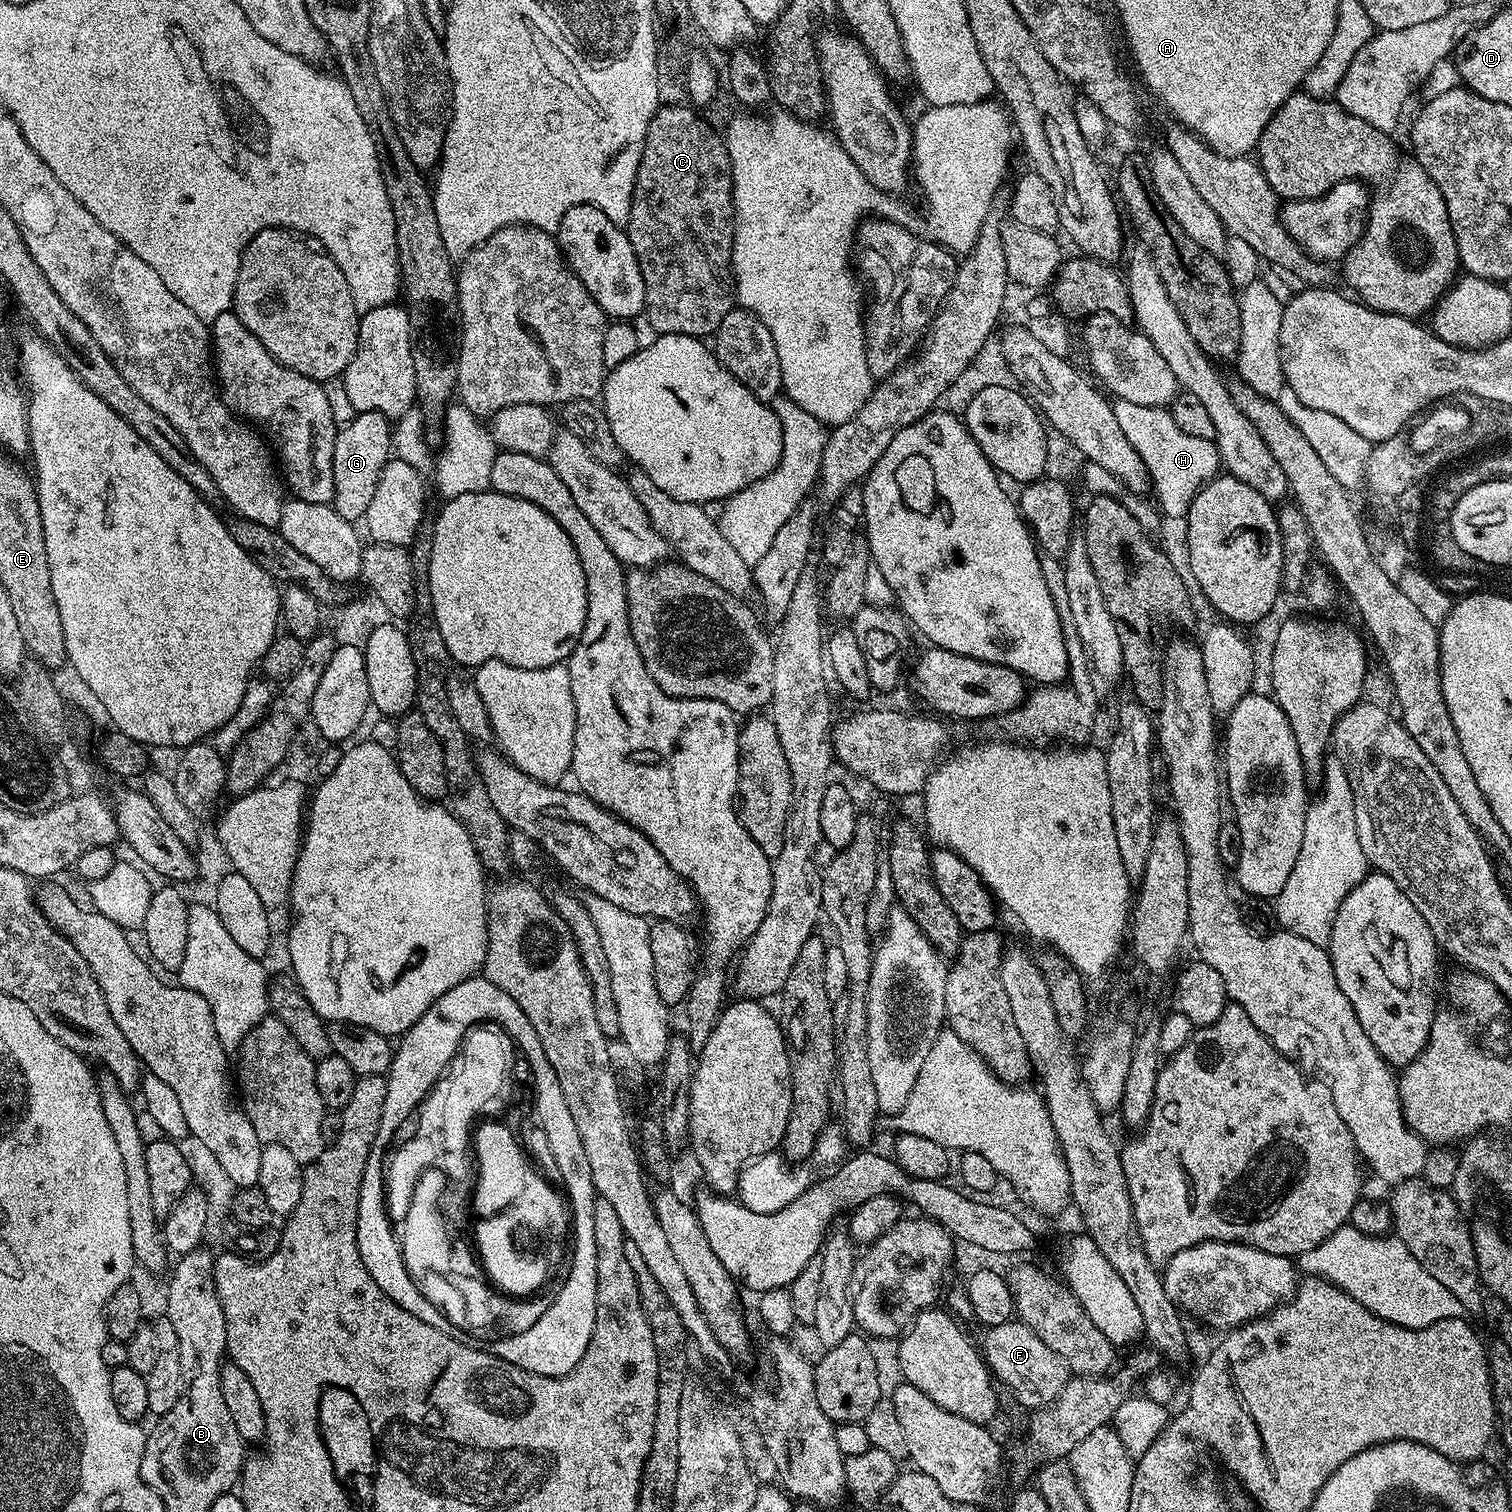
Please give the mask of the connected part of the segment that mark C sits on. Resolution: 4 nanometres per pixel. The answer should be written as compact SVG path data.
M661 103L660 109L654 114L646 132L646 142L642 150L642 162L638 162L638 174L634 182L634 194L630 202L630 218L626 231L630 242L634 246L634 254L638 258L638 266L642 270L644 279L644 310L643 315L648 316L648 324L653 328L653 333L661 336L682 334L697 338L711 337L722 326L722 318L737 303L736 278L732 274L732 234L736 219L736 207L732 205L732 163L728 146L723 135L720 136L699 116L691 107L683 108L680 104Z

